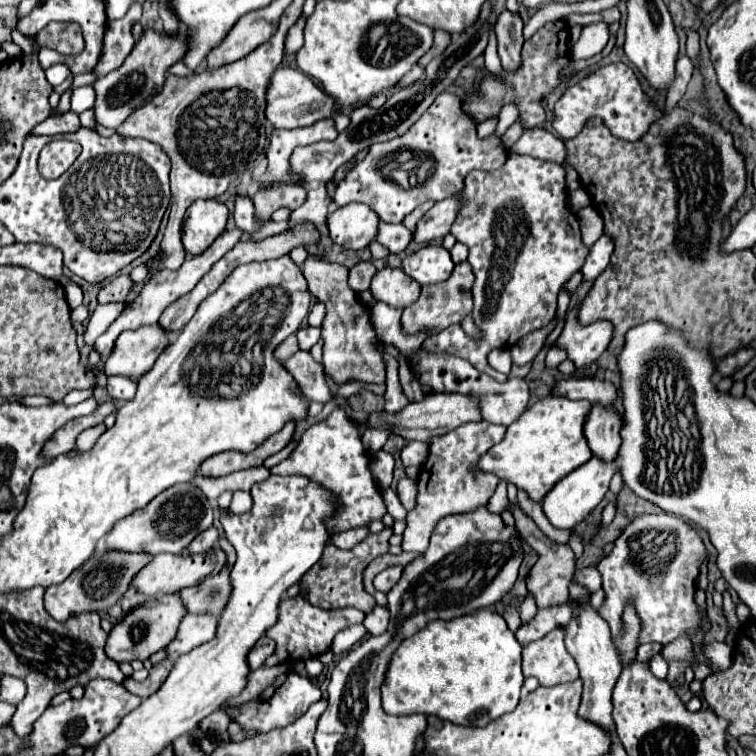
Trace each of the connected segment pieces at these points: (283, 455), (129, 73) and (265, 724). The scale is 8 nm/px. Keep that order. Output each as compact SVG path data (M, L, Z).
M292 439L292 441L290 441L290 443L284 449L282 449L280 452L266 459L263 465L267 469L271 469L272 467L277 465L284 459L288 458L290 456L290 453L292 453L292 451L296 448L296 446L297 446L297 443L295 442L294 439Z
M148 29L142 33L140 41L136 41L132 53L126 57L122 67L114 69L114 73L104 75L94 83L96 89L96 105L94 105L94 115L96 121L102 127L116 129L134 109L142 107L158 89L162 89L168 69L180 61L186 53L186 43L180 41L178 37L170 35L158 35L156 31Z
M288 671L286 675L278 675L272 685L268 685L256 699L242 703L242 705L224 705L222 711L230 717L230 721L238 723L244 733L256 731L256 733L270 733L274 729L282 729L290 723L294 723L306 709L316 703L322 697L320 689L314 687L308 677L300 677L294 671Z

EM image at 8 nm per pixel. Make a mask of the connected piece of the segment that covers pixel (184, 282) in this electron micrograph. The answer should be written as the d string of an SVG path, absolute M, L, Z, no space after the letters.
M240 229L224 231L204 253L200 253L200 255L188 255L180 269L176 269L176 271L162 269L162 271L154 273L154 275L150 277L150 281L146 283L146 287L142 289L142 293L124 309L124 313L122 313L122 315L98 337L98 341L94 343L94 349L102 355L102 361L98 363L98 371L104 369L104 361L108 359L108 355L110 355L110 351L112 351L112 347L114 347L114 341L116 341L116 337L118 337L122 331L126 331L126 329L138 329L138 327L142 327L142 325L154 325L154 323L158 321L158 317L162 315L162 311L164 311L170 303L174 303L178 297L190 293L190 291L194 289L194 285L206 275L206 271L208 271L226 251L230 251L230 249L238 243L240 235L242 235Z

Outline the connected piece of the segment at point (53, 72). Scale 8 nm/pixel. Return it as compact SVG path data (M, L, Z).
M54 65L54 67L50 67L50 69L46 69L46 79L50 81L50 85L60 85L64 79L66 79L66 75L70 73L68 71L68 67L64 69L66 65Z

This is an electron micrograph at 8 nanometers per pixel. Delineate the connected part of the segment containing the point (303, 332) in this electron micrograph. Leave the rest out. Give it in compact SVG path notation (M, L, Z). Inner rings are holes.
M302 327L302 329L298 329L298 333L296 333L296 337L298 337L298 345L300 345L300 349L310 349L312 345L316 345L318 343L318 339L320 339L320 327Z

